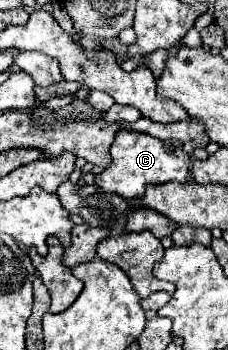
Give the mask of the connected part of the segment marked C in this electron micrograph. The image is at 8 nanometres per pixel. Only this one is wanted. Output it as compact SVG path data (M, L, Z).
M119 129L115 143L111 145L111 163L105 167L103 173L95 177L95 183L109 193L115 193L123 199L139 199L145 193L147 185L179 181L185 183L189 177L191 159L181 149L179 141L161 141L153 135L145 135L139 131Z

